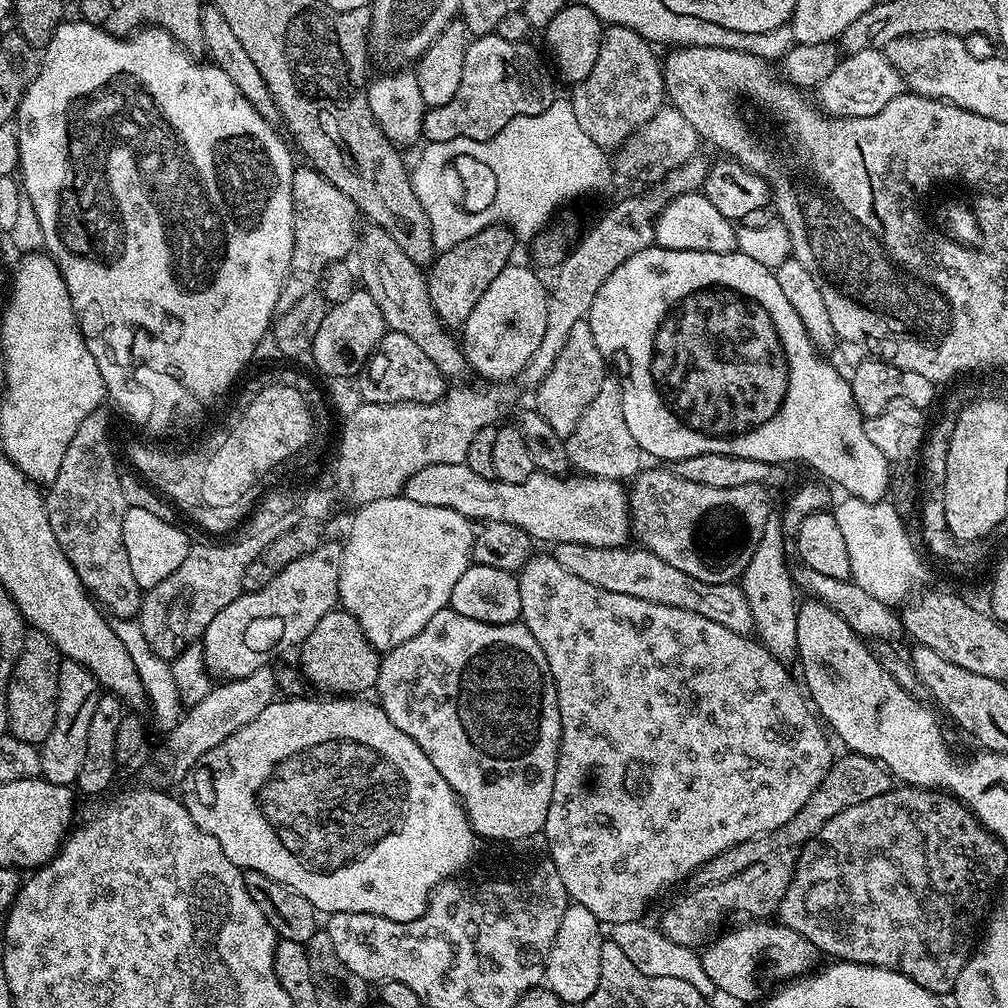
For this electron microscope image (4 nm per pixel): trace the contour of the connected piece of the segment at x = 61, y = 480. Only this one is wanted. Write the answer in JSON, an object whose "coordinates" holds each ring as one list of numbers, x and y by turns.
{"coordinates":[[97,410,82,418,82,426,78,426,78,434,74,434,70,446,66,446,66,458,62,458,62,466,54,482,47,485,44,496,50,530,54,530,54,538,58,538,62,554,66,554,70,566,74,566,88,595,105,613,116,615,117,621,139,617,142,599,142,590,130,571,130,561,126,559,126,546,122,546,122,518,126,505,122,498,121,475,121,469,116,469,116,452,112,449,112,436,108,433,108,416,104,410]]}

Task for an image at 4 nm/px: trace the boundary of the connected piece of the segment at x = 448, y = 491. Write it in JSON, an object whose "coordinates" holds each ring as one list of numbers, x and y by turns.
{"coordinates":[[464,463,435,464,410,477,404,483,402,495,422,502,422,506,449,508,473,522,510,522,510,526,526,530,533,541,549,540,552,546,582,543,592,547,622,548,626,544,624,535,630,532,625,485,598,476,551,476,537,470,526,478,526,482,502,482,482,478]]}

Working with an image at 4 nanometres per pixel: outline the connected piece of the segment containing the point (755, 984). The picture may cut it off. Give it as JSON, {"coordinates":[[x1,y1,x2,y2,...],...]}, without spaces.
{"coordinates":[[744,922,741,928,732,928,713,939,699,953,703,979,730,999,752,1004,763,1001,777,986,811,973,817,967,815,946,785,924,768,923,772,922]]}

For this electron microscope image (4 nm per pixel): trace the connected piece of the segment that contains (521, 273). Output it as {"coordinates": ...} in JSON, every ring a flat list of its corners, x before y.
{"coordinates":[[513,262,486,286,486,294,478,298,478,306,462,325,462,347,473,373,481,372,488,382,512,380,523,373,530,354,538,350,548,325,549,289,528,268]]}

